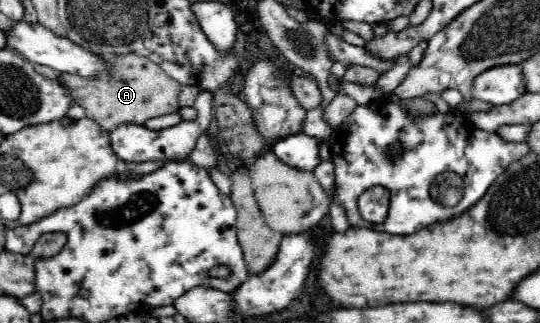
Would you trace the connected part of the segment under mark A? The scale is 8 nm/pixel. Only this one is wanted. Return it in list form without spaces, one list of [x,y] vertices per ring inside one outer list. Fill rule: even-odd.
[[[106,55],[107,64],[111,68],[111,76],[107,80],[91,80],[81,76],[62,74],[62,79],[72,91],[75,103],[85,110],[87,119],[98,123],[101,129],[113,131],[119,125],[144,125],[145,121],[165,115],[179,114],[178,101],[182,83],[171,78],[156,63],[140,55]]]

